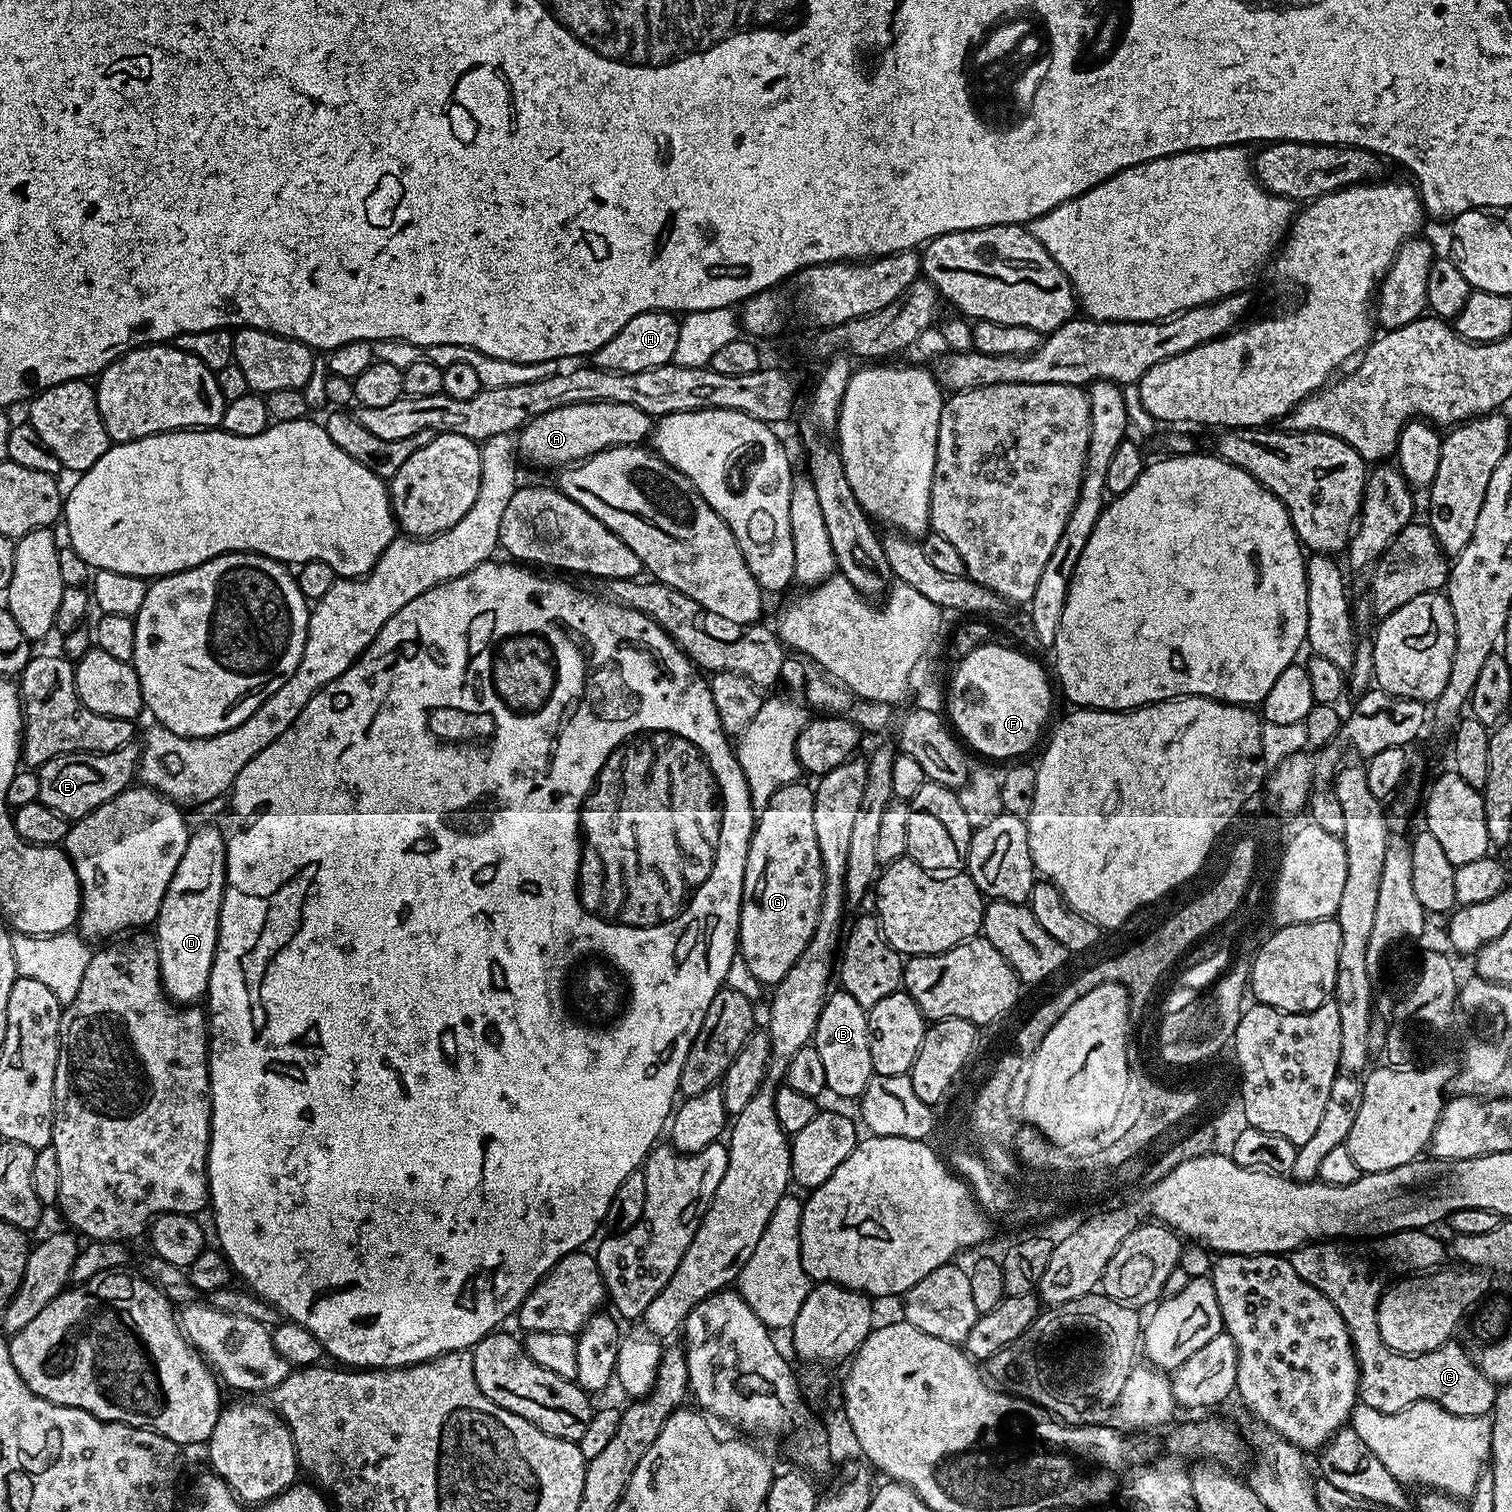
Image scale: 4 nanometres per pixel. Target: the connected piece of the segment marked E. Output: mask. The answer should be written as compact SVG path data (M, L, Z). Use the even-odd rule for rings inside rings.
M135 743L117 752L71 752L50 758L38 770L39 803L69 822L78 821L129 787L137 779L139 762L140 748Z

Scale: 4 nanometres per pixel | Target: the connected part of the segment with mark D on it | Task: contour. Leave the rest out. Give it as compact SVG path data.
M209 822L203 827L197 827L195 831L189 835L186 842L186 850L182 854L182 862L178 862L178 870L174 870L174 878L170 878L170 886L166 886L166 894L162 898L162 906L158 910L154 921L154 943L156 945L156 953L158 954L158 962L160 963L160 985L164 988L164 995L169 1000L180 1006L192 1006L197 1003L196 1000L205 995L208 990L208 979L212 973L212 963L216 957L216 943L220 940L220 911L222 910L222 898L224 897L224 887L226 886L226 850L228 849L228 841L225 833L220 833L215 828L215 823Z

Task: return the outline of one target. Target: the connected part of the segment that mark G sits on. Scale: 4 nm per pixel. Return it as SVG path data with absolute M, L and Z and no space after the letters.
M795 782L793 784L785 784L777 787L776 792L770 798L769 802L759 813L758 819L754 824L752 834L752 845L748 847L748 857L746 858L746 870L744 871L744 889L742 890L742 902L740 903L740 939L738 941L738 956L748 967L748 972L760 984L769 984L775 986L779 984L782 978L786 978L786 974L794 966L794 962L798 962L798 958L806 951L812 935L816 933L816 923L818 922L818 914L820 913L820 903L822 902L822 894L824 893L824 867L822 866L822 858L818 850L818 838L814 834L814 792L811 787L808 788L803 782Z

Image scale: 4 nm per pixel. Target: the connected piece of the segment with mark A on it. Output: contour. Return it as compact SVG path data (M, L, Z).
M586 402L585 404L567 404L561 408L554 408L549 412L543 412L541 416L536 416L528 424L525 424L523 428L519 429L518 437L520 436L520 452L528 460L533 460L536 464L564 464L560 466L572 466L581 460L588 459L589 456L593 456L595 452L605 452L607 448L627 448L629 446L640 446L645 443L651 437L654 431L653 417L648 416L642 410L638 410L638 406L626 406L625 404L619 404L618 402Z

